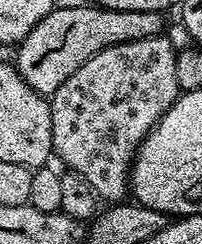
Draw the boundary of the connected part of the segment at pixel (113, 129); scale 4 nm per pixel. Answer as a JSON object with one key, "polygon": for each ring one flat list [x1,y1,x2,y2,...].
{"polygon":[[165,35,144,38,136,42,124,42,116,46,108,46,108,50,100,50,100,54,92,54,92,58,88,58,88,62,84,62,84,66,80,66,80,70,76,70,76,74,72,74,72,78,68,78,64,81,60,86,60,90,54,92,50,100,50,113,52,114,52,146,54,147,53,155,55,157,59,156,59,158,66,163,65,167,69,169,69,171,80,174,80,178,84,178,84,182,88,182,88,186,92,186,92,190,98,195,99,201,122,202,127,199,128,193,130,192,130,169,134,167,134,155,138,153,138,148,144,142,144,138,160,122,160,118,163,114,178,101,180,89,176,82,177,57,177,51,172,46,172,42]]}

